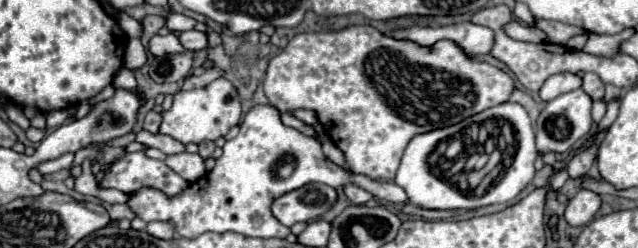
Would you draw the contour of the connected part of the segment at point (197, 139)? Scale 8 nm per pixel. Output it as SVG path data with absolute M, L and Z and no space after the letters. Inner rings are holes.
M218 77L216 81L212 81L210 85L206 85L202 89L174 93L172 109L164 113L160 133L170 135L184 145L186 143L202 143L206 139L216 141L218 137L224 137L230 127L240 123L240 115L242 115L242 107L240 107L240 99L238 99L234 85L228 79Z

